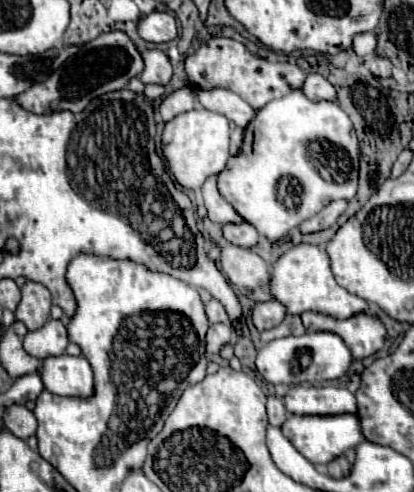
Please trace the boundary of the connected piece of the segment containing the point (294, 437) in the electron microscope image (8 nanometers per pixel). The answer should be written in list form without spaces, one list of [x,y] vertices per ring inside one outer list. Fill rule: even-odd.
[[[352,413],[342,415],[290,415],[282,425],[282,433],[290,443],[310,461],[310,463],[330,463],[332,459],[344,455],[346,449],[356,447],[364,441],[358,417]]]

